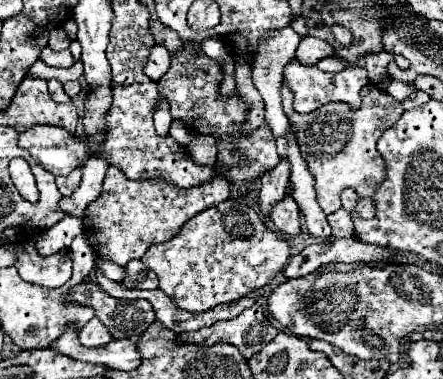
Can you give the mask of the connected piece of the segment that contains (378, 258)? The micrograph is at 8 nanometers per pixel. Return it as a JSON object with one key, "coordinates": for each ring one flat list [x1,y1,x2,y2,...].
{"coordinates":[[330,238,322,244,312,244,290,258,286,278,300,278,330,262,386,262,388,248,370,246,352,238]]}

